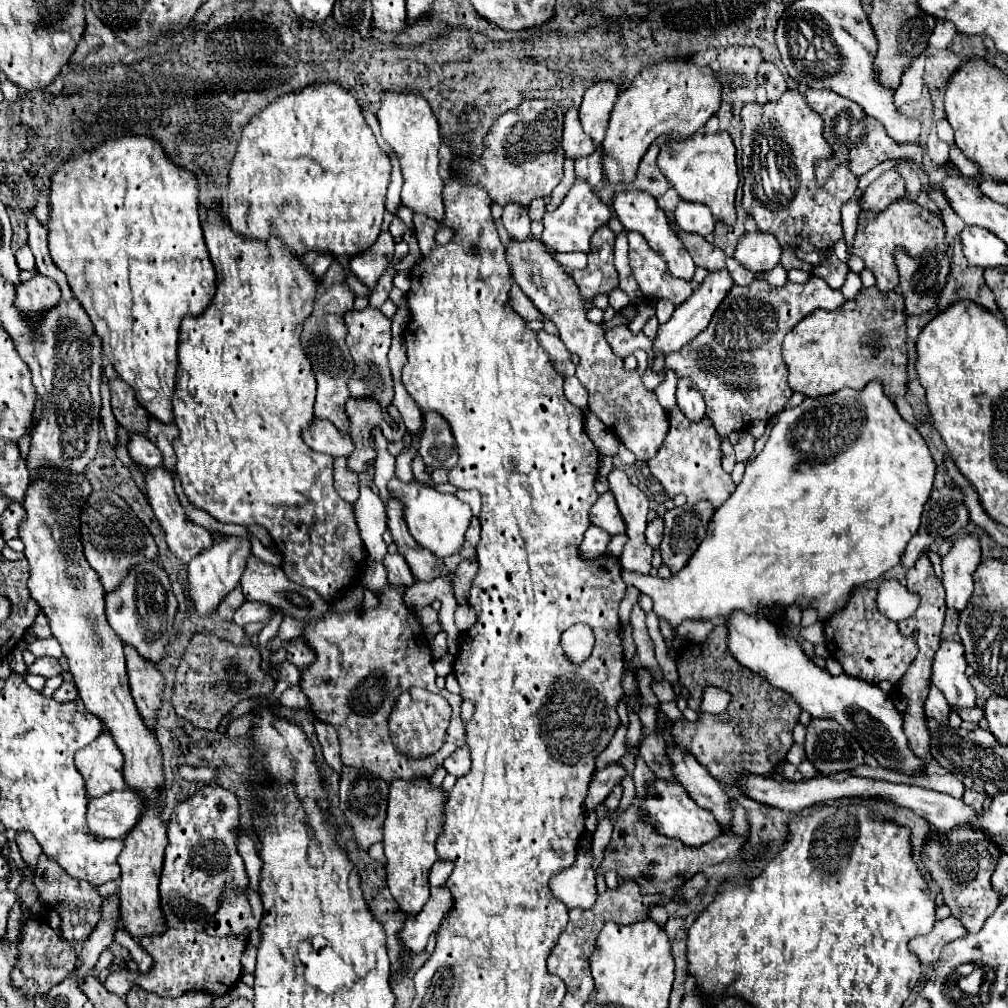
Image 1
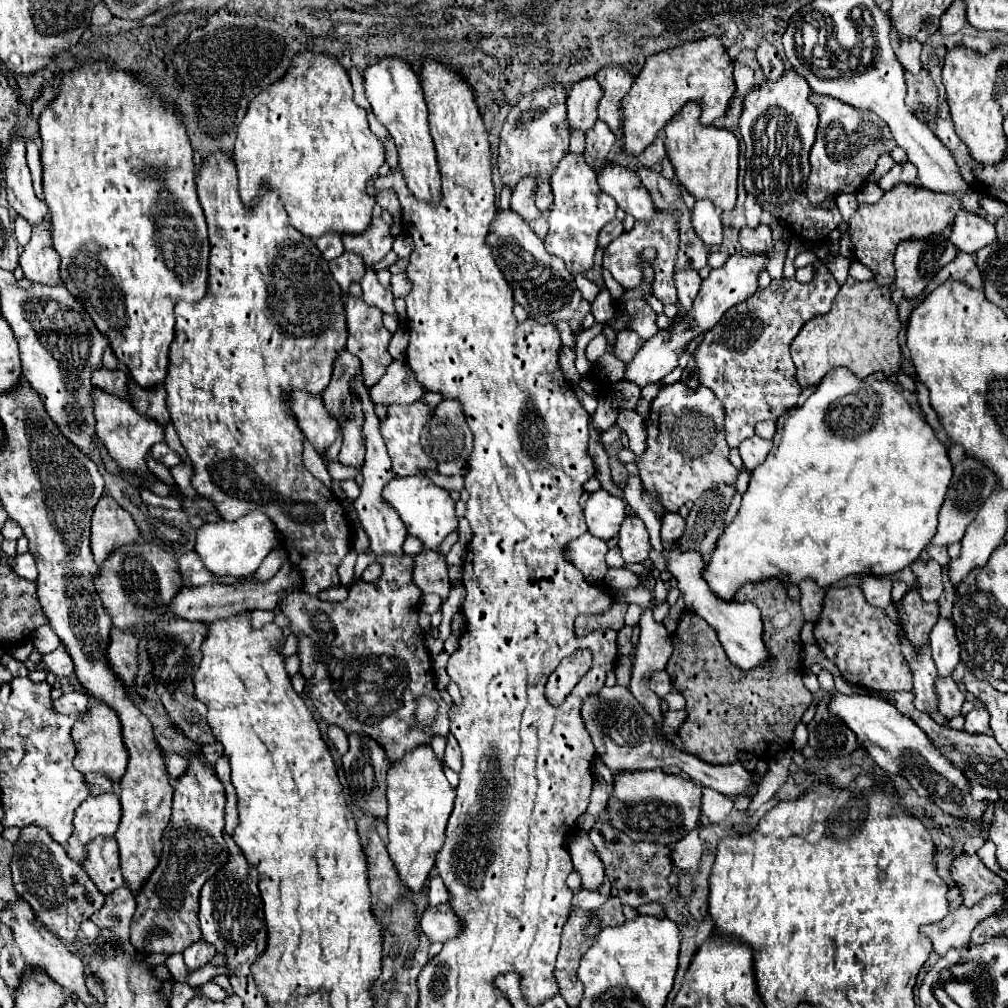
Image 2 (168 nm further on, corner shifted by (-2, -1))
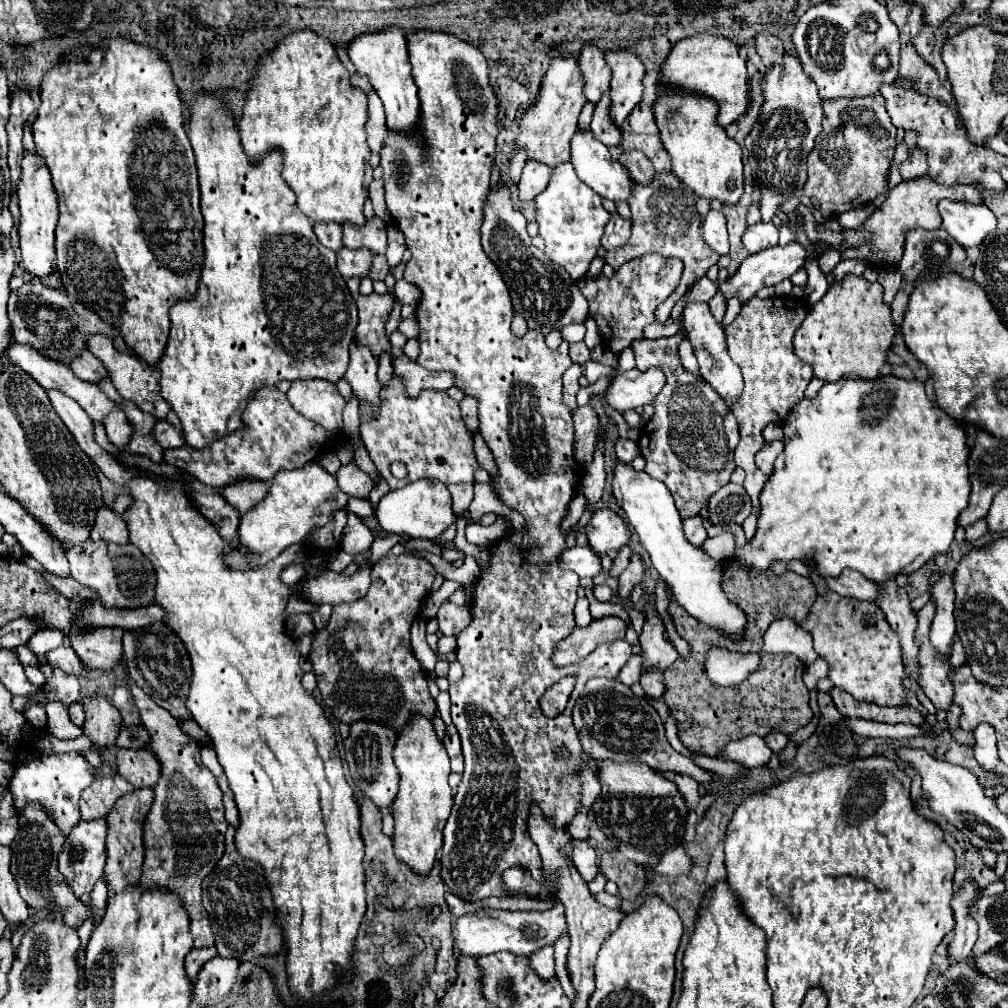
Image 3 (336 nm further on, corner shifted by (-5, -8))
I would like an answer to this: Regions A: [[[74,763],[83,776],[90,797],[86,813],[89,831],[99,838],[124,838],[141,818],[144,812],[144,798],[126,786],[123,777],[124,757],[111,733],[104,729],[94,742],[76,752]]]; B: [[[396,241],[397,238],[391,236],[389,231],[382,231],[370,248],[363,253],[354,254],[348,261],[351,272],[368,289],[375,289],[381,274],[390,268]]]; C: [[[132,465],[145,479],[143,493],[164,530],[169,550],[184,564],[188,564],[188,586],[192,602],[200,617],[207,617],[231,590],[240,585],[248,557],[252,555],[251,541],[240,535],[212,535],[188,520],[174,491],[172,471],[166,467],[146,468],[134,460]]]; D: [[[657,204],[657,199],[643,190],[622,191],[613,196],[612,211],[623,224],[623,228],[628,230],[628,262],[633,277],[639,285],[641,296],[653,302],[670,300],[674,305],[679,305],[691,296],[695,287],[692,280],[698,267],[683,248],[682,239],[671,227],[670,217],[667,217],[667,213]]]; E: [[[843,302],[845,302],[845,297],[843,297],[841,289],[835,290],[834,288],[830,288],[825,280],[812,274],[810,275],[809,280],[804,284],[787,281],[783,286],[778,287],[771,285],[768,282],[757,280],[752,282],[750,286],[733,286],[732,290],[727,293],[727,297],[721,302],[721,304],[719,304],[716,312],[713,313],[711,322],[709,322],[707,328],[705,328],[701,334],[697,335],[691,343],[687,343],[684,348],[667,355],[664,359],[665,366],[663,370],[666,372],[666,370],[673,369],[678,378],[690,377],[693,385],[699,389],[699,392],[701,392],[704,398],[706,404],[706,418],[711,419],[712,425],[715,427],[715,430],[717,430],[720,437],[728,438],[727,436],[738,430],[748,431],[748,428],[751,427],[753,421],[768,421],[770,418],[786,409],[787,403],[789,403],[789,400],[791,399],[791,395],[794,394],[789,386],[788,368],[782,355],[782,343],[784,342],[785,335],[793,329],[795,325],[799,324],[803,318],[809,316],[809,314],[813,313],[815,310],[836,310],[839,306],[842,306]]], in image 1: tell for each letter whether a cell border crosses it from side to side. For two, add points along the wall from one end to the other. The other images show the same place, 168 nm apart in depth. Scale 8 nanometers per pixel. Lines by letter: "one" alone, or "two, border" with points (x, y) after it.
A: two, border (127, 789), (114, 790), (90, 798)
B: one
C: two, border (214, 535), (212, 542), (205, 549), (197, 553), (188, 563)
D: two, border (628, 231), (640, 233), (675, 277), (691, 282)
E: one

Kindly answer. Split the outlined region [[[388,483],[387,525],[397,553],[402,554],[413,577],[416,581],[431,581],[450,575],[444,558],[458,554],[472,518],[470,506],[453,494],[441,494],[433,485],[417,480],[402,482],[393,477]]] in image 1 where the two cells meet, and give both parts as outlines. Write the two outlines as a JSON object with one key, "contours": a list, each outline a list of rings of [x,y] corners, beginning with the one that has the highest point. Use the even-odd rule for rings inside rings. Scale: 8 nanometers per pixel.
{"contours":[[[[391,478],[387,484],[390,495],[400,499],[403,503],[403,519],[409,534],[423,549],[427,549],[439,557],[444,558],[458,554],[465,537],[465,532],[471,522],[471,508],[453,494],[441,494],[433,485],[423,484],[417,480],[402,482],[399,478]]],[[[393,495],[388,496],[386,515],[397,553],[402,554],[402,558],[409,565],[416,581],[431,581],[450,575],[444,561],[440,561],[440,558],[435,557],[431,551],[423,549],[409,534],[409,529],[403,519],[403,503],[400,499]]]]}

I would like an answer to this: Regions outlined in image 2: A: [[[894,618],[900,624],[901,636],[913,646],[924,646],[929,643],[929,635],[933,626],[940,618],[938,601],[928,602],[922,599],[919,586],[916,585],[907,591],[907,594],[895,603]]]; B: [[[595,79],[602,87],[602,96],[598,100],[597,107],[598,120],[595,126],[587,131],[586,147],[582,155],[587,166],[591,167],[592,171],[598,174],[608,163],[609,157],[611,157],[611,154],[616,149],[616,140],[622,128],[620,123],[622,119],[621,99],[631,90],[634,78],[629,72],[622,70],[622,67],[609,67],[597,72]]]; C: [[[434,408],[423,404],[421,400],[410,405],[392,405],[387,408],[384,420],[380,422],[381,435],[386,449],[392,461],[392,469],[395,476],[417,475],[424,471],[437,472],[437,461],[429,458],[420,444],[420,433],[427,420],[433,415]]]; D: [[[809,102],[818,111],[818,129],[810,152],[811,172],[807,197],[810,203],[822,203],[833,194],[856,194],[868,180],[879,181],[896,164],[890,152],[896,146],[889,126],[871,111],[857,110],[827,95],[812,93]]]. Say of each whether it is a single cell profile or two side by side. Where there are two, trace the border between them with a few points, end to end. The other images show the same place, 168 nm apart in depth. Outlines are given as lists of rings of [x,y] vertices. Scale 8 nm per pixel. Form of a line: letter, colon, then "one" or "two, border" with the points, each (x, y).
A: one
B: two, border (598, 120), (601, 120), (617, 135)
C: one
D: two, border (889, 152), (884, 153), (876, 161), (869, 175), (871, 178)

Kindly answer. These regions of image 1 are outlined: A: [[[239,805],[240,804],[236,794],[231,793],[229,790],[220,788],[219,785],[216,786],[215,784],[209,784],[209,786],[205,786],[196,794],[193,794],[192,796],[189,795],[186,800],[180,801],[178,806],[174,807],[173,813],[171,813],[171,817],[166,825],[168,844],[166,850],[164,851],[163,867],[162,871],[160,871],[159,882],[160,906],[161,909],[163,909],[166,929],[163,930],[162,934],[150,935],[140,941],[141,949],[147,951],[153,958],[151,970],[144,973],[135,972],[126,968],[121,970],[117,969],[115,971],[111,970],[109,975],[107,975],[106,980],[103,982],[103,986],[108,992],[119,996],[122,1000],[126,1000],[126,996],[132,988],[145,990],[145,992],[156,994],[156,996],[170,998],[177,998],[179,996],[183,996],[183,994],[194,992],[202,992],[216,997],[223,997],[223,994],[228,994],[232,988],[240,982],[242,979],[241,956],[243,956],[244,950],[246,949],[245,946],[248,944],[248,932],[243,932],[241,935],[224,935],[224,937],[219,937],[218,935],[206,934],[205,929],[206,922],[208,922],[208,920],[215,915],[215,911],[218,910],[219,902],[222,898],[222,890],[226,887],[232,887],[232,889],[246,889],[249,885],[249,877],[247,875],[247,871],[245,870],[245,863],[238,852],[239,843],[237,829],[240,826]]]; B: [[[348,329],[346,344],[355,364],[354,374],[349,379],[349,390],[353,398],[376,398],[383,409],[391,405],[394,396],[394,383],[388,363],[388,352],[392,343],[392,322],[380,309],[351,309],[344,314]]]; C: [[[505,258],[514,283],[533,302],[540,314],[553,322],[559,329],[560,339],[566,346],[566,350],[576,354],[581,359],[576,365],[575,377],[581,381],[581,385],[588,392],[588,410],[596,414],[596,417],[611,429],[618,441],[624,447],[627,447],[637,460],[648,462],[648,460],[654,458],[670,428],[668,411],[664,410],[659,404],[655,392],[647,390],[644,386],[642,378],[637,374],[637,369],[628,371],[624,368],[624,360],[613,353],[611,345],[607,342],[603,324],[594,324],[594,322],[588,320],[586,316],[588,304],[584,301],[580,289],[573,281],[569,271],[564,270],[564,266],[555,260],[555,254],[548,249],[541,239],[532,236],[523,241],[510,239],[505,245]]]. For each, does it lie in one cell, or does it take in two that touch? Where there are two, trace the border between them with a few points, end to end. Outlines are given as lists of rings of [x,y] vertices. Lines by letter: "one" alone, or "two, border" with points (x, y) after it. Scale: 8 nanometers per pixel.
A: one
B: one
C: one

